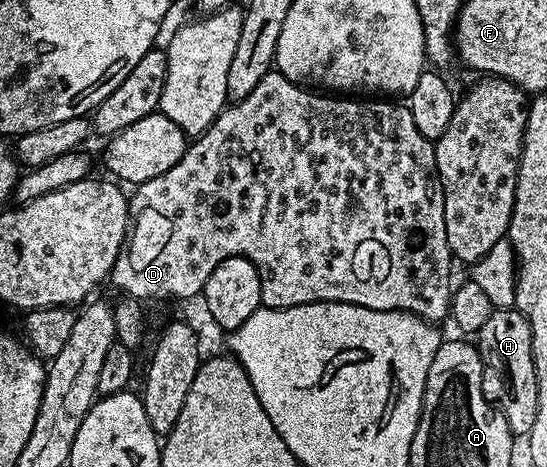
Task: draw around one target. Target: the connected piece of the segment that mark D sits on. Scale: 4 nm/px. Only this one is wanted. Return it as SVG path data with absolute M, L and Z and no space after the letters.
M277 70L268 71L265 77L261 77L261 85L257 85L257 89L253 89L253 93L249 93L249 97L245 97L240 103L231 103L224 107L223 112L213 120L208 131L204 131L188 146L185 157L181 157L181 161L177 161L177 165L173 165L173 169L169 169L169 173L161 173L161 177L153 177L153 181L145 181L138 184L134 188L135 192L129 195L129 238L125 243L125 254L121 255L109 276L109 283L119 290L124 296L138 299L140 301L148 301L147 299L191 299L202 296L205 281L209 281L209 273L213 273L213 269L217 269L217 265L221 265L221 261L225 261L229 257L241 257L248 259L257 269L259 280L261 281L261 304L264 307L296 307L297 305L305 305L306 303L348 303L349 305L357 305L365 309L373 309L374 311L407 311L411 315L415 315L418 319L426 319L428 323L435 325L440 321L446 320L451 310L451 293L453 290L453 282L451 283L451 263L453 264L453 256L449 249L449 241L445 237L445 205L443 204L443 190L439 184L439 174L435 172L435 145L432 140L421 137L421 133L417 129L416 123L413 122L413 113L409 113L409 109L399 101L367 101L371 103L358 103L355 97L328 97L323 93L316 93L311 89L304 89L300 84L289 81L284 75Z

